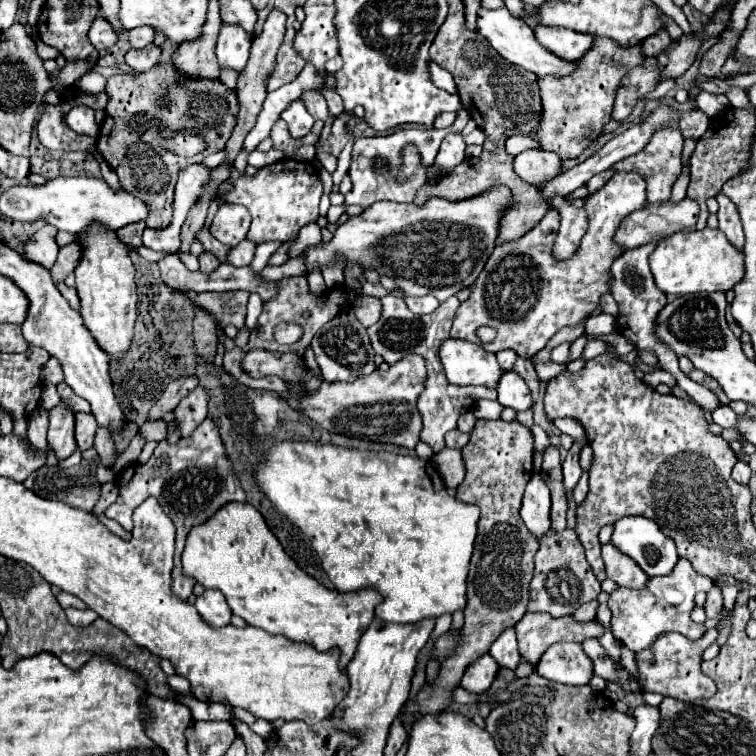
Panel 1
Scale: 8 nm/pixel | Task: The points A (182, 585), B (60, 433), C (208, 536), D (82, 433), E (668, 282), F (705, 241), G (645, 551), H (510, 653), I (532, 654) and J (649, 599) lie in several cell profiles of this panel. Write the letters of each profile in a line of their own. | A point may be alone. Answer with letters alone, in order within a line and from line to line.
A
B
C
D
E F
G
H
I
J

